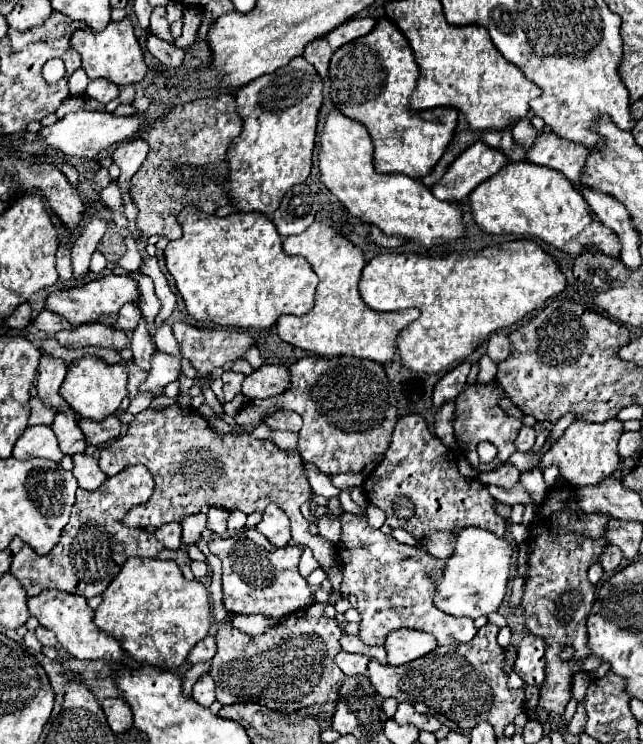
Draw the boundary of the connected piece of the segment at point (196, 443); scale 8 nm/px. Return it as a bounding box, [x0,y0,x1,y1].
[99,404,335,574]

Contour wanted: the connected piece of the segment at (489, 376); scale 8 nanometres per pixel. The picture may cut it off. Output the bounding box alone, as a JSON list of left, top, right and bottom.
[477,354,497,384]

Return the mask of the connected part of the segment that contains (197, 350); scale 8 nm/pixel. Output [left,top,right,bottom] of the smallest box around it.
[173,322,255,376]

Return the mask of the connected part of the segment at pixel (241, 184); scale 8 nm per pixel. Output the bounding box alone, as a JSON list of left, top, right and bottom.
[227,56,323,214]

